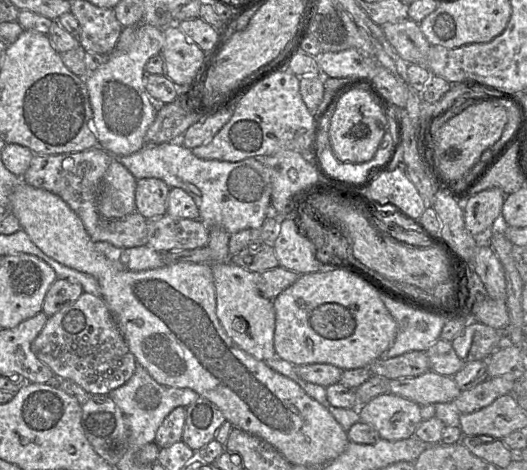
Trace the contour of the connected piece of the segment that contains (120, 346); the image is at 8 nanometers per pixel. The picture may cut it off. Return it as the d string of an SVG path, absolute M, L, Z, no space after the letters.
M83 292L73 304L48 317L44 328L32 342L31 350L52 370L57 379L70 380L90 395L109 394L124 385L137 368L137 361L103 298L86 292Z

